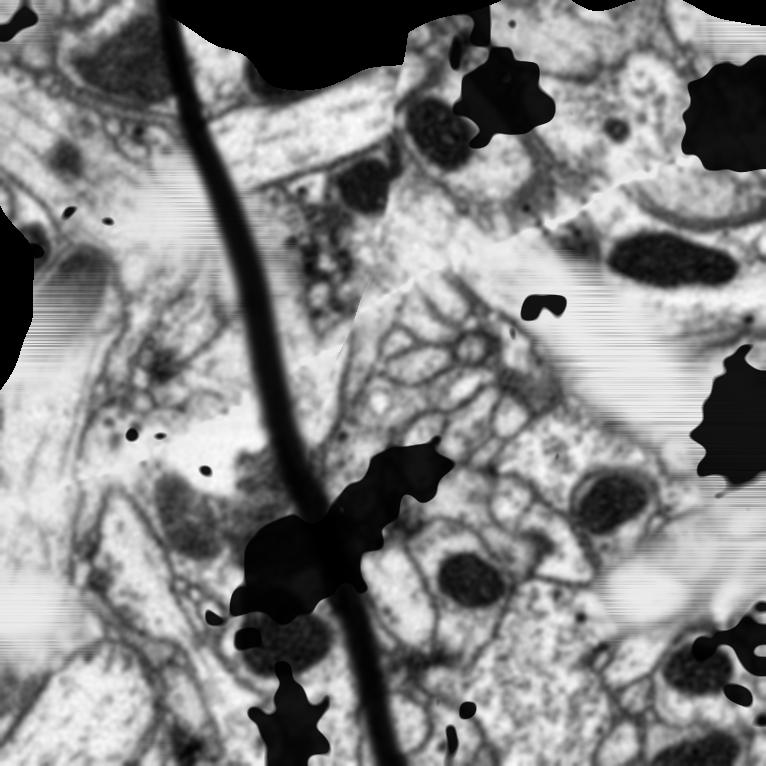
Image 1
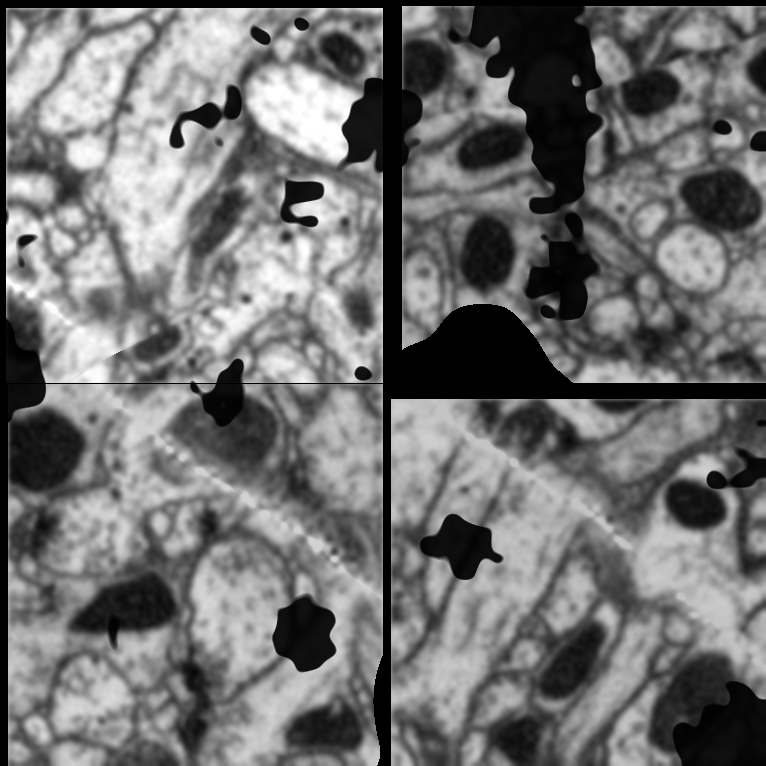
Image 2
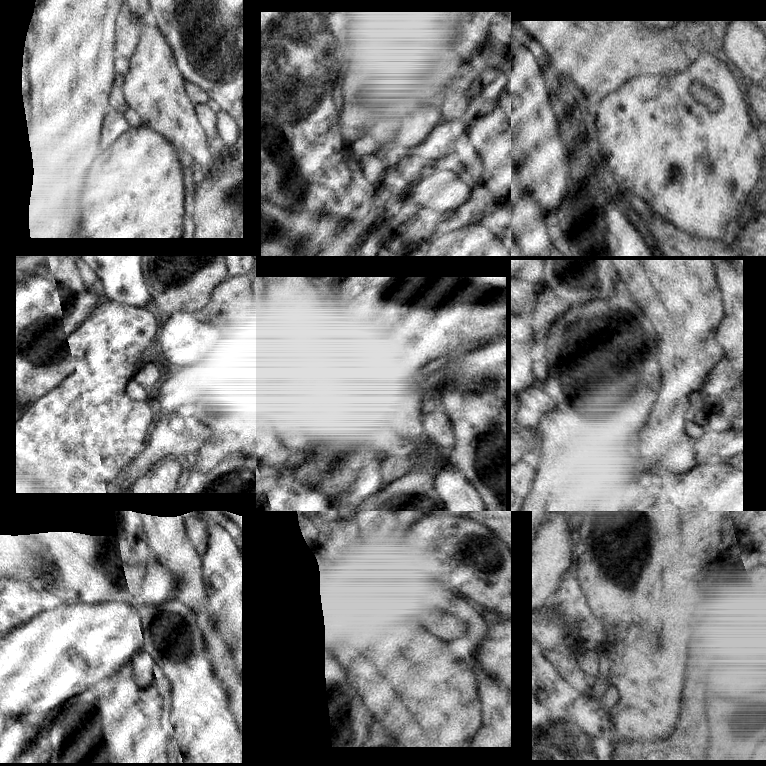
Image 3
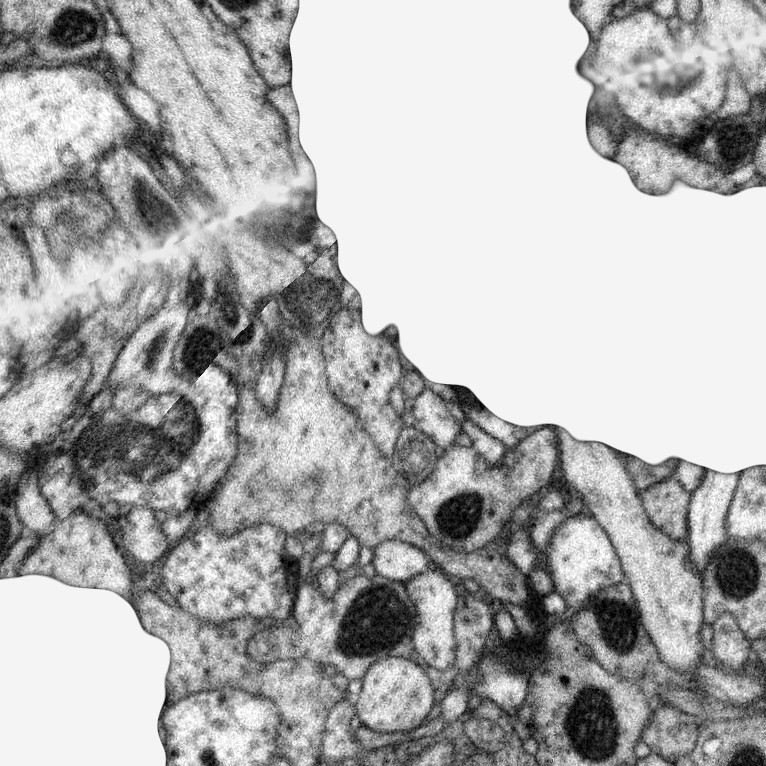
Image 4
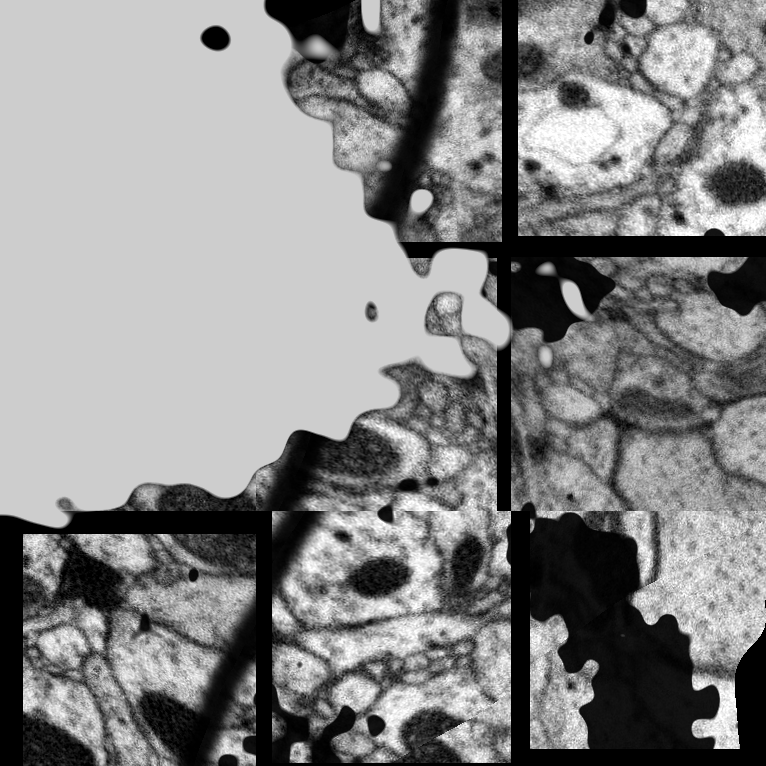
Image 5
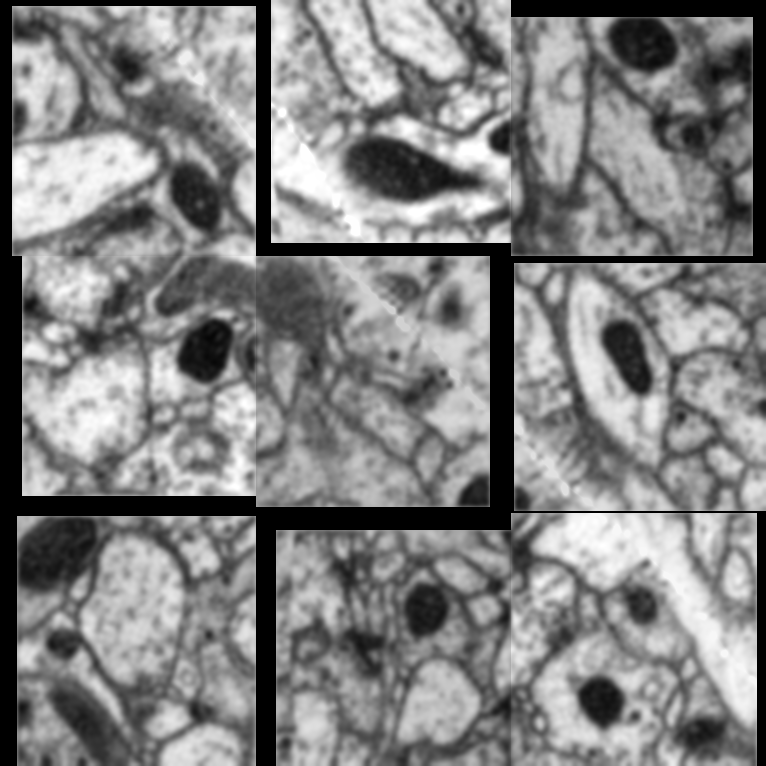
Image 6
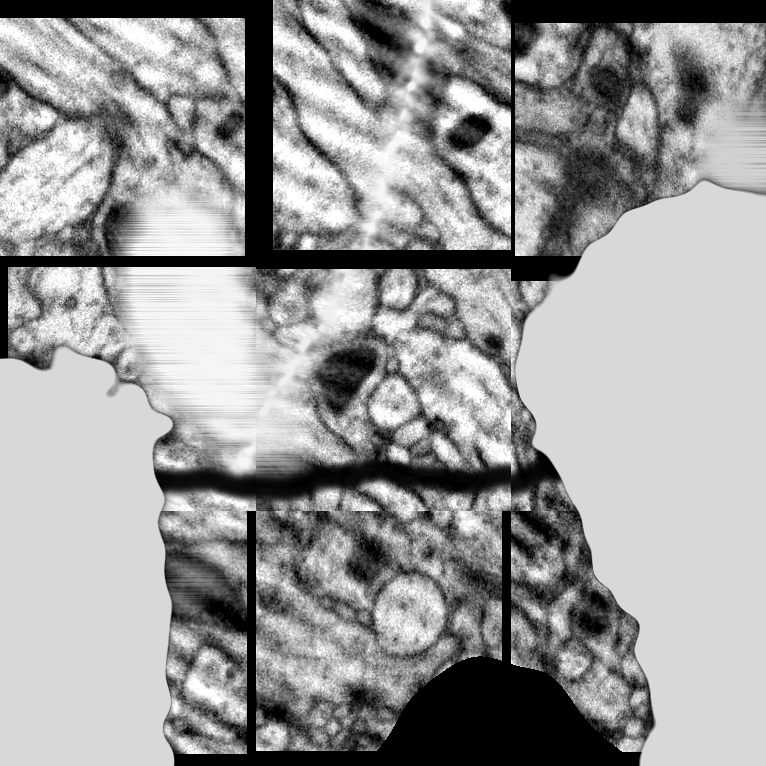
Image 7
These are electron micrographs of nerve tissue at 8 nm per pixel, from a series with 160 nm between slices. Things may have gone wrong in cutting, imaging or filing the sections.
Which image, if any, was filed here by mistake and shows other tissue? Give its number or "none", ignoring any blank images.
5

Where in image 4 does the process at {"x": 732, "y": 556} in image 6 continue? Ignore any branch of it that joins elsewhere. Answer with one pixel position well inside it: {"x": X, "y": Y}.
{"x": 729, "y": 646}

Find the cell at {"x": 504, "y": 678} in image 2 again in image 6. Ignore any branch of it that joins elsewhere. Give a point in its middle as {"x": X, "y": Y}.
{"x": 729, "y": 389}

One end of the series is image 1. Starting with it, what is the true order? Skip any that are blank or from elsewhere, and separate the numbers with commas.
1, 3, 7, 2, 4, 6

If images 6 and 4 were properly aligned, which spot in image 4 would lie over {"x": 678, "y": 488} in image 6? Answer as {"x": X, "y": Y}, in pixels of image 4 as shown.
{"x": 660, "y": 519}

